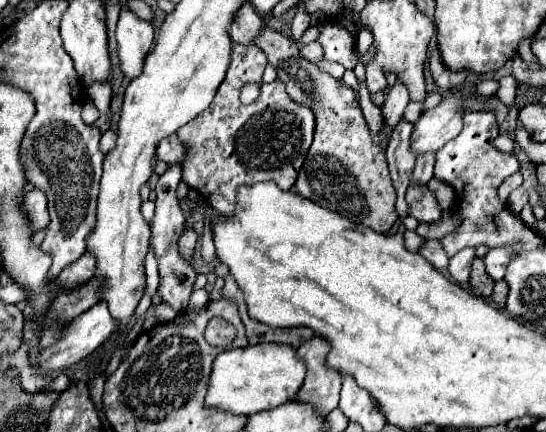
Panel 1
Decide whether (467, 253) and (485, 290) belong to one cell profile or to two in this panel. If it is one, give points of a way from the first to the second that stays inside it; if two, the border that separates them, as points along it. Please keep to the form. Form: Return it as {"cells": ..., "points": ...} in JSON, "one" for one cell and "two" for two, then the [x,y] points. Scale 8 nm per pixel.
{"cells":"two","points":[[467,286],[469,283],[469,277],[471,274],[471,267],[473,261],[477,257]]}

